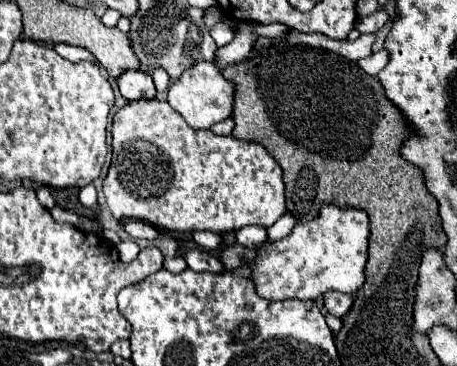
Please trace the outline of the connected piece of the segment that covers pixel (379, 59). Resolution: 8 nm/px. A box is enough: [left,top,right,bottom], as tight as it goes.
[358,49,390,77]

